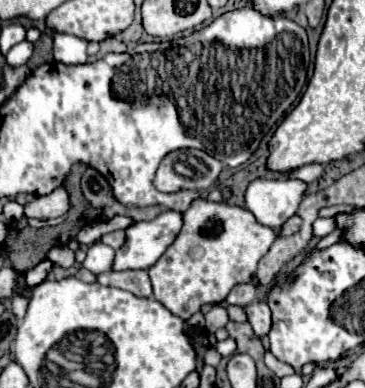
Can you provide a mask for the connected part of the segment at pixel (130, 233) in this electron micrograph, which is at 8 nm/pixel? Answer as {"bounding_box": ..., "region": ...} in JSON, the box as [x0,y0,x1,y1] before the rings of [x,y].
{"bounding_box":[114,211,182,271],"region":[[[162,211],[152,221],[138,221],[126,229],[126,243],[116,251],[114,271],[150,269],[178,237],[182,213]]]}

